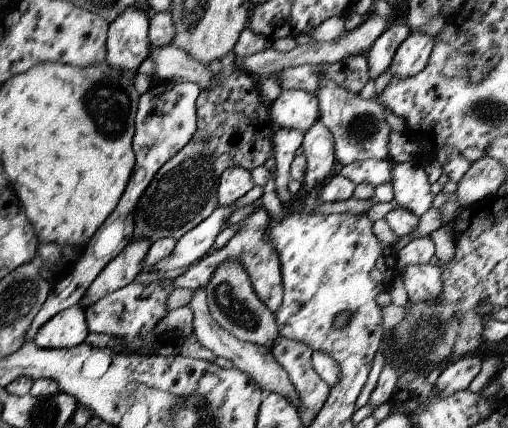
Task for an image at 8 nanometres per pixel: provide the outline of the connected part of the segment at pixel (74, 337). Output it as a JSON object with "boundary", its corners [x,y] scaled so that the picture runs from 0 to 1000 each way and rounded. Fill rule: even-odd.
{"boundary":[[[152,710],[120,724],[100,748],[93,748],[69,776],[65,799],[77,813],[140,813],[163,801],[175,778],[167,722]]]}

